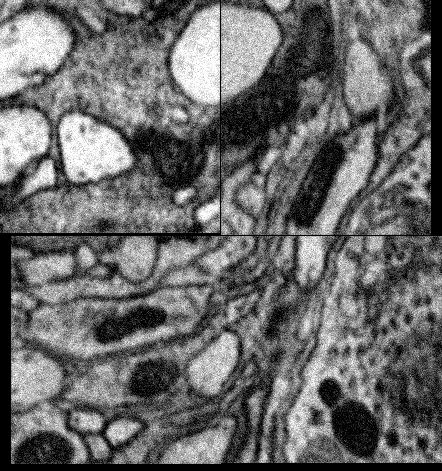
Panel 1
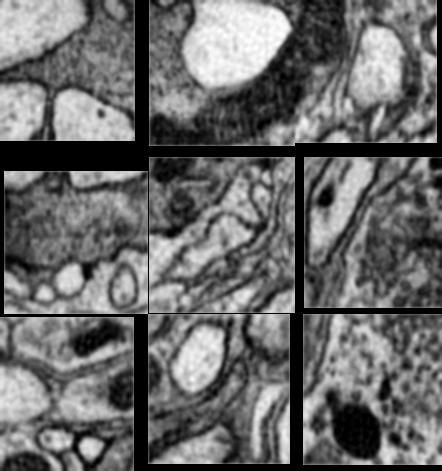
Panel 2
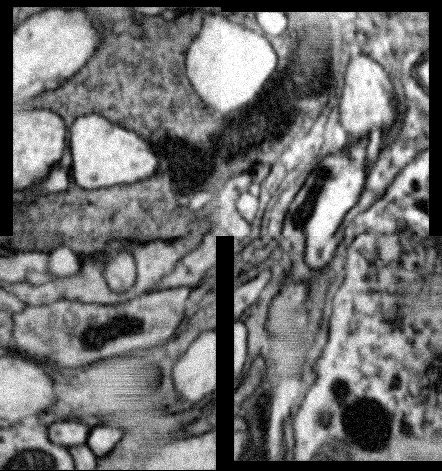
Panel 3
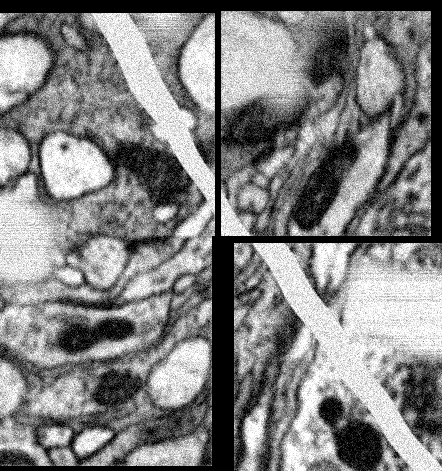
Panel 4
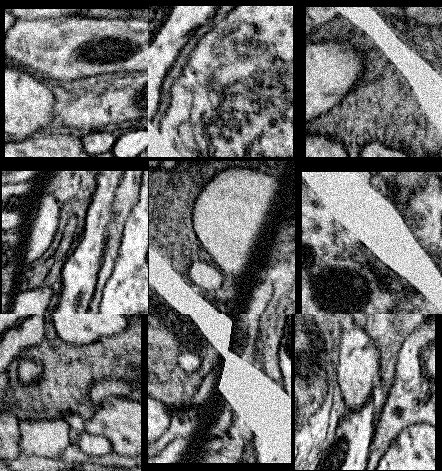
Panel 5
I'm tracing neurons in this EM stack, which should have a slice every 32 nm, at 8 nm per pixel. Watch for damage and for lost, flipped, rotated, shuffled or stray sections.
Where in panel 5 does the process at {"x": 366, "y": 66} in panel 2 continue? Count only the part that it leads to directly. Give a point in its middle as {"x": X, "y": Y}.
{"x": 358, "y": 369}

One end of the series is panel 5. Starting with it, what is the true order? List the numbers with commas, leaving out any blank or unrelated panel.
5, 4, 1, 3, 2

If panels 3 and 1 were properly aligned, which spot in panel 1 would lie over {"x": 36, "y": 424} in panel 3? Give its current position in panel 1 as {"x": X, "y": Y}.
{"x": 54, "y": 410}

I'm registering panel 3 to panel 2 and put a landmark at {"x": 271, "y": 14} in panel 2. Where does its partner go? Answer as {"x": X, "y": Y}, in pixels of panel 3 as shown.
{"x": 254, "y": 45}

